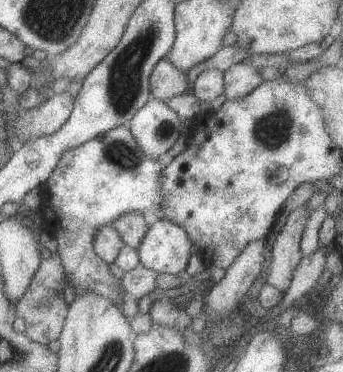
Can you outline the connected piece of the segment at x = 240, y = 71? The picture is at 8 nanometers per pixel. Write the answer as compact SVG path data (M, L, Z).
M238 63L231 66L224 74L224 94L227 100L240 100L260 86L264 80L260 71L250 64Z

